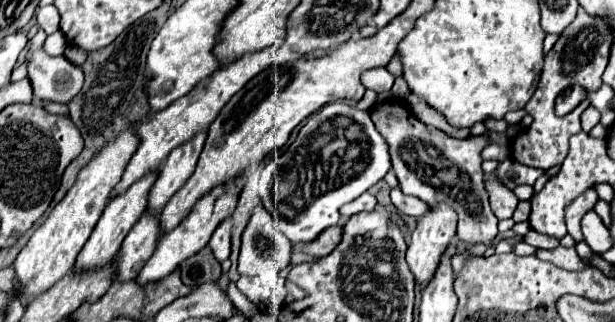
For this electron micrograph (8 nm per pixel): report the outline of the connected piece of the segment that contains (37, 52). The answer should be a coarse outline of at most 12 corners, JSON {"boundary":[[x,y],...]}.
{"boundary":[[45,31],[31,39],[29,79],[35,99],[69,103],[83,71],[67,57],[43,53]]}

